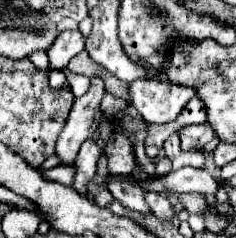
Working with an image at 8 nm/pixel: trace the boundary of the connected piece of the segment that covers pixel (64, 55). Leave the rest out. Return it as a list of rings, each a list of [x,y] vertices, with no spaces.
[[[75,28],[61,32],[59,38],[53,42],[53,46],[47,50],[47,56],[53,68],[63,68],[69,64],[71,58],[75,58],[83,50],[85,50],[85,36]]]

